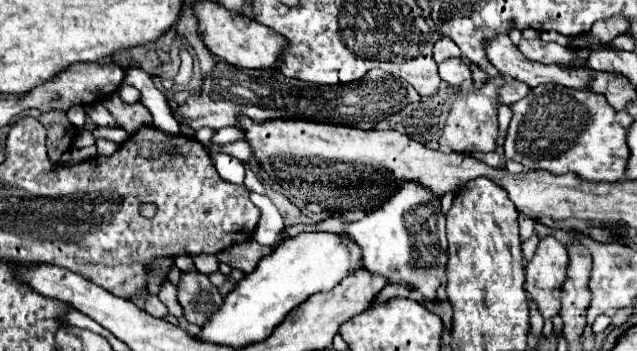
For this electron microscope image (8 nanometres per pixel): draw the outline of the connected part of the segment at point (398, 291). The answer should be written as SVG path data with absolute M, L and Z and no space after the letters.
M387 285L387 287L383 287L383 291L371 301L369 307L377 307L377 305L381 305L383 301L389 301L391 297L413 297L413 293L411 293L411 289L405 287L405 285Z

